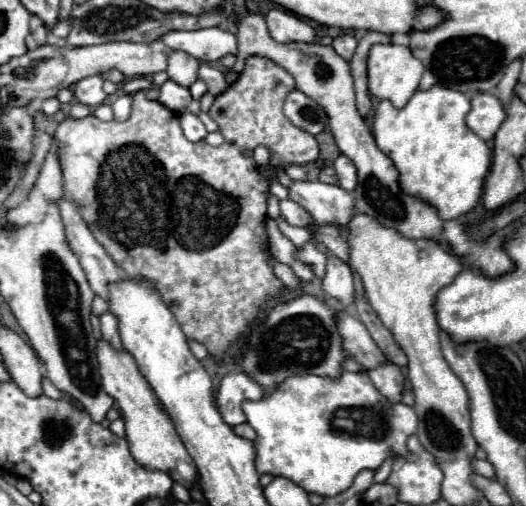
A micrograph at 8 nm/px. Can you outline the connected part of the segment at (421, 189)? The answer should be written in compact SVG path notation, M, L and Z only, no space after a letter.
M434 85L426 91L418 89L402 109L384 99L374 113L372 133L376 145L400 171L404 193L426 199L444 219L458 219L476 207L490 169L492 151L484 139L468 129L468 111L470 99L464 93Z

